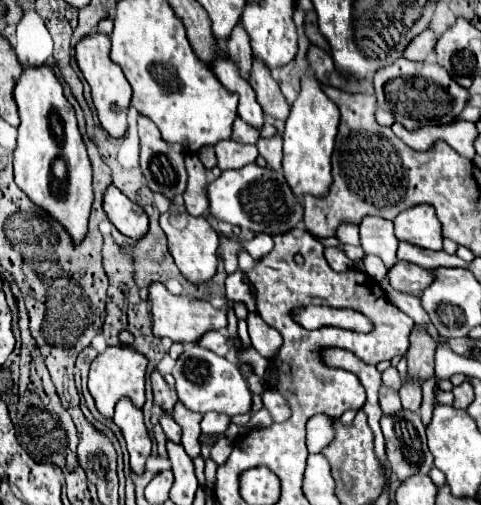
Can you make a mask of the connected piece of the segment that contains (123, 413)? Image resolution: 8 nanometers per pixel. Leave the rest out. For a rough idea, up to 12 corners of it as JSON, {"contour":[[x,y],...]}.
{"contour":[[121,398],[113,416],[131,454],[131,470],[143,474],[151,438],[143,412]]}

